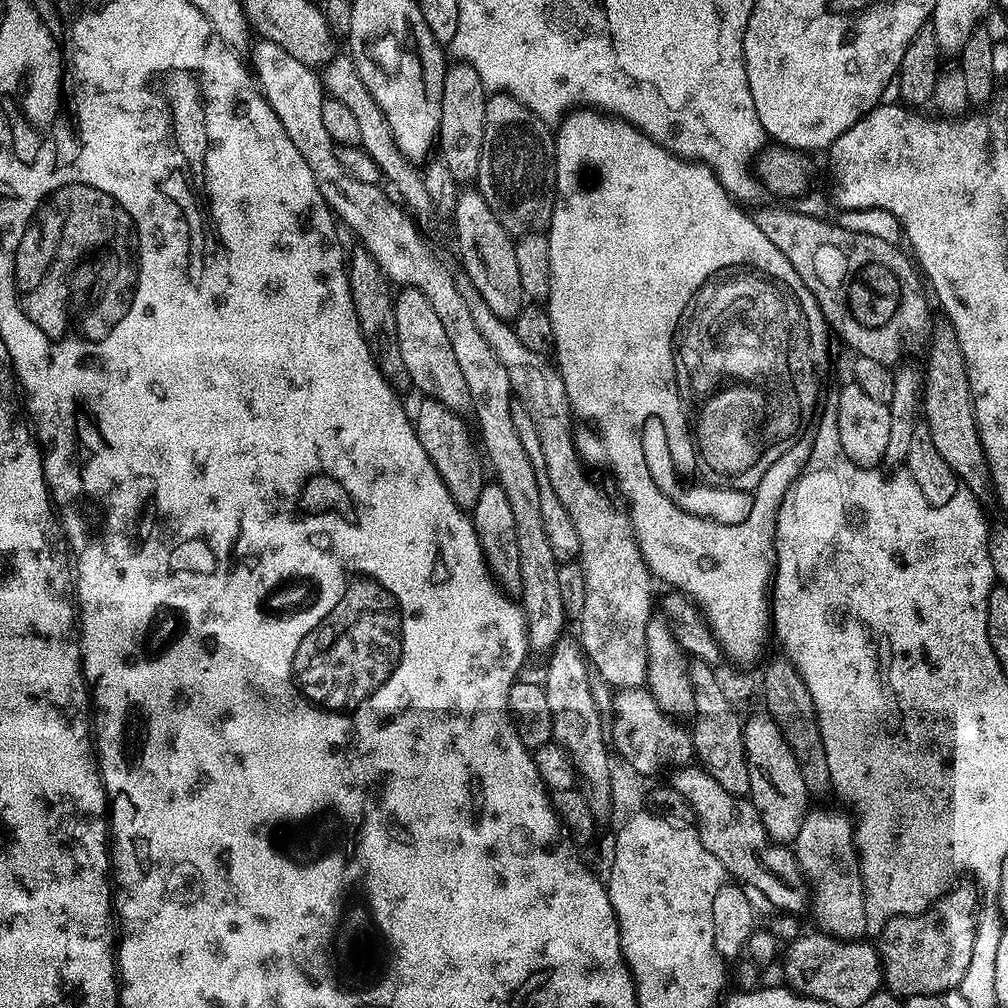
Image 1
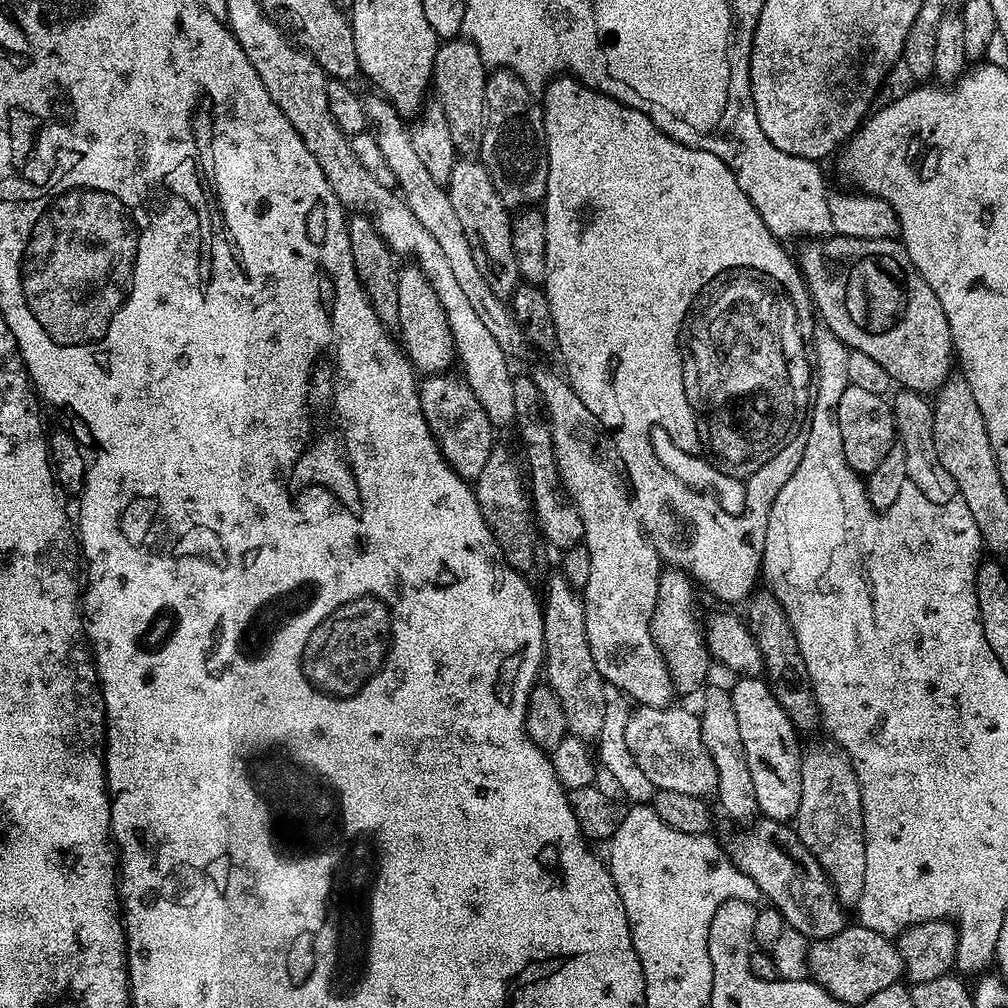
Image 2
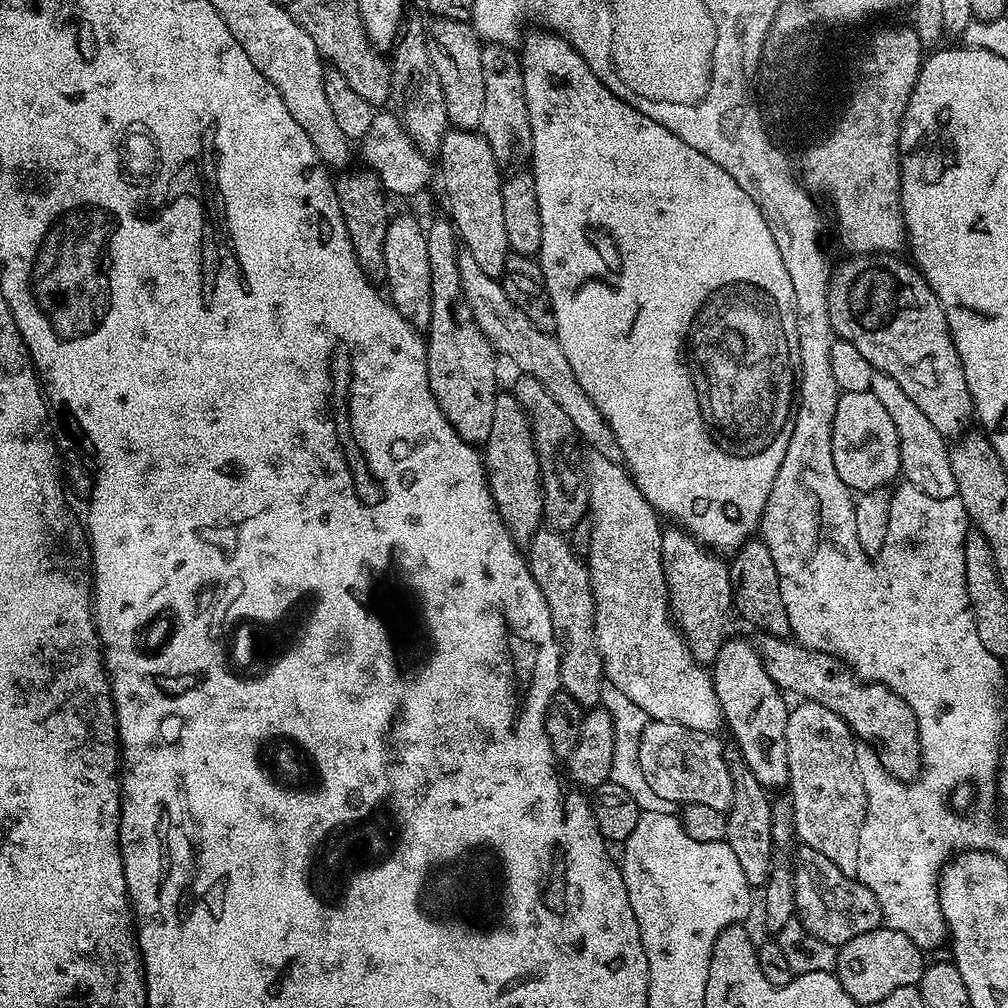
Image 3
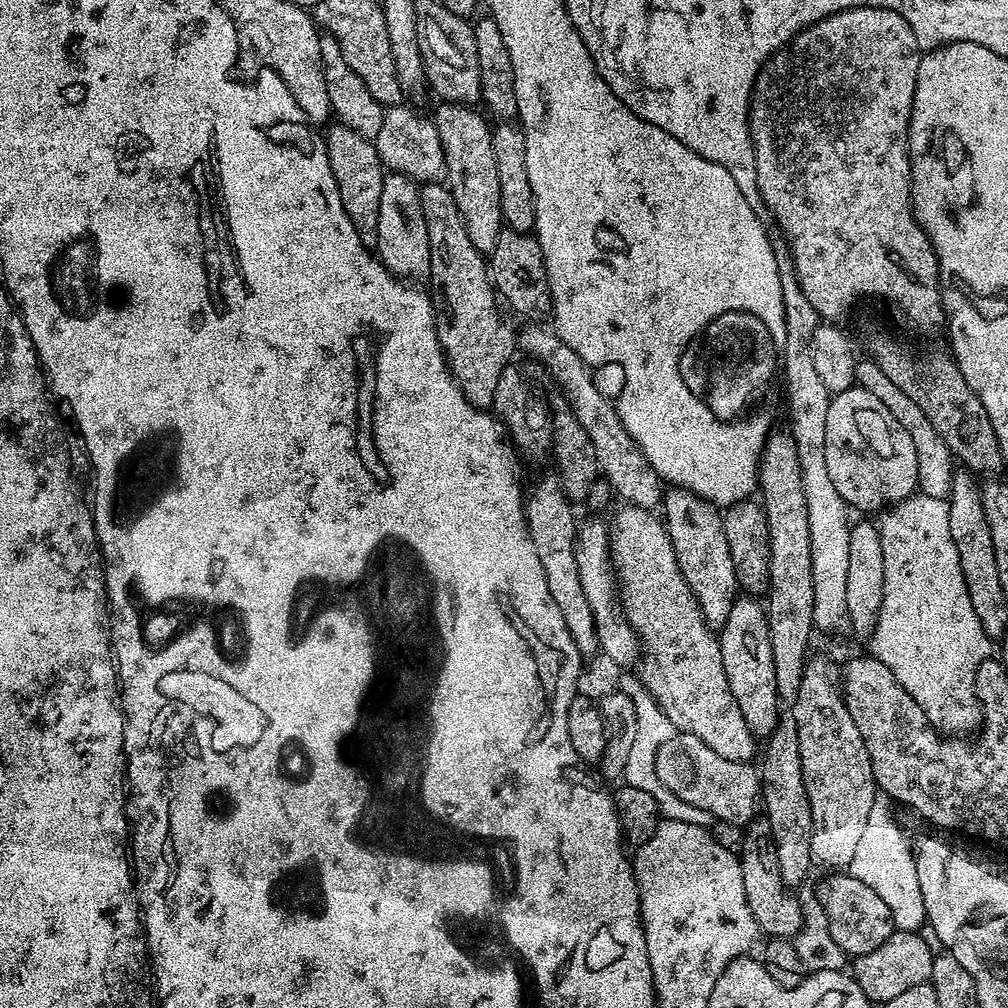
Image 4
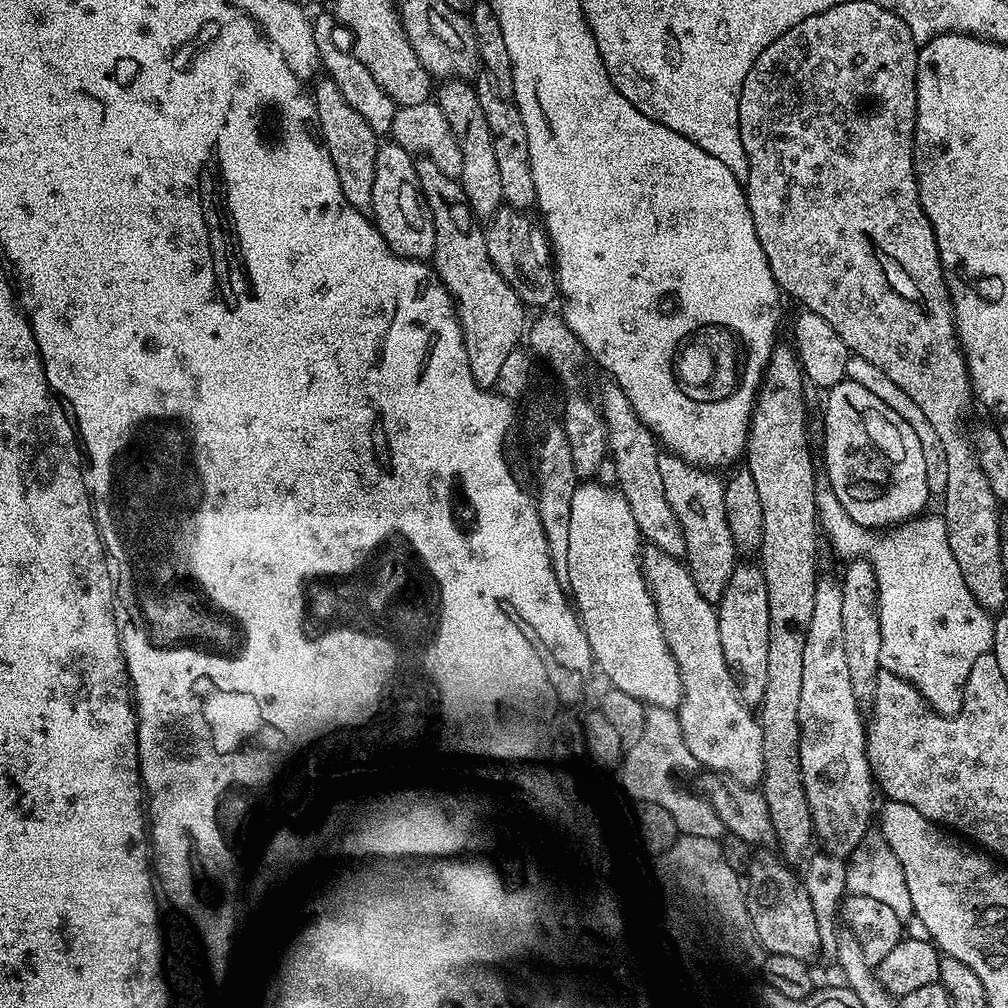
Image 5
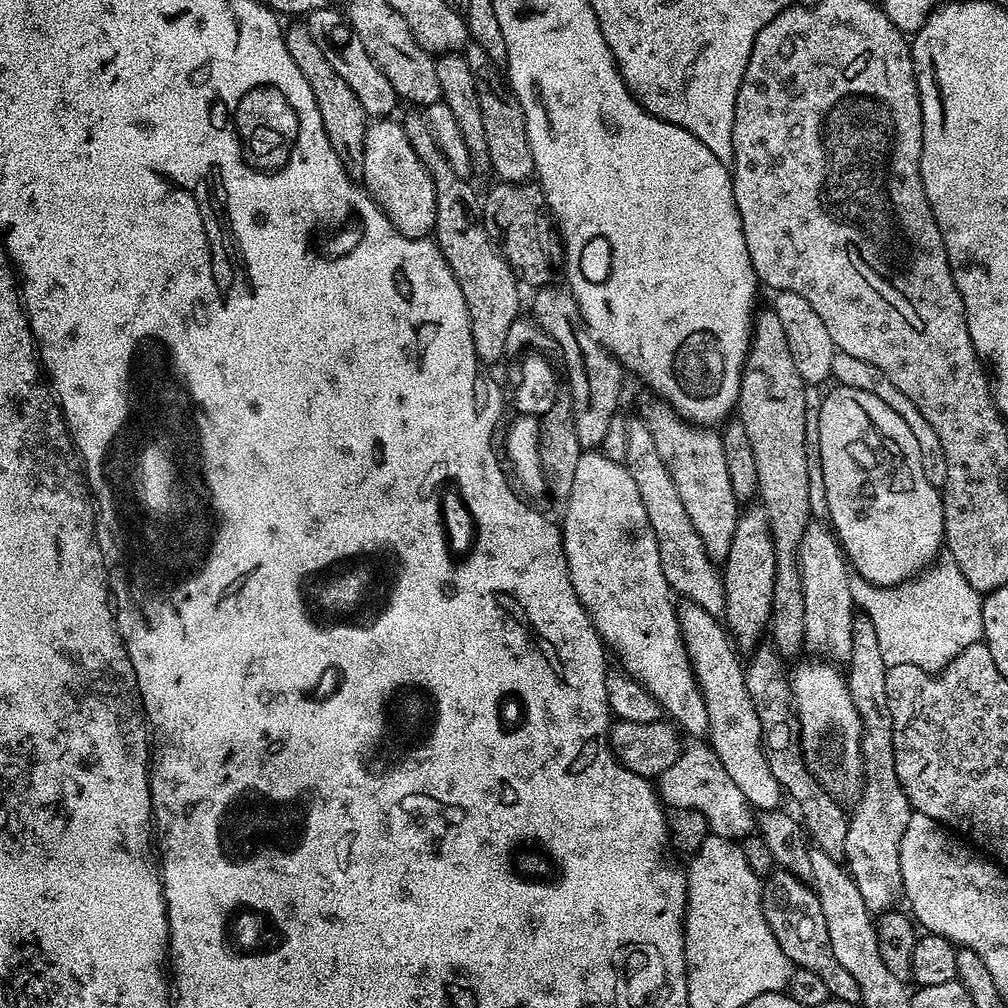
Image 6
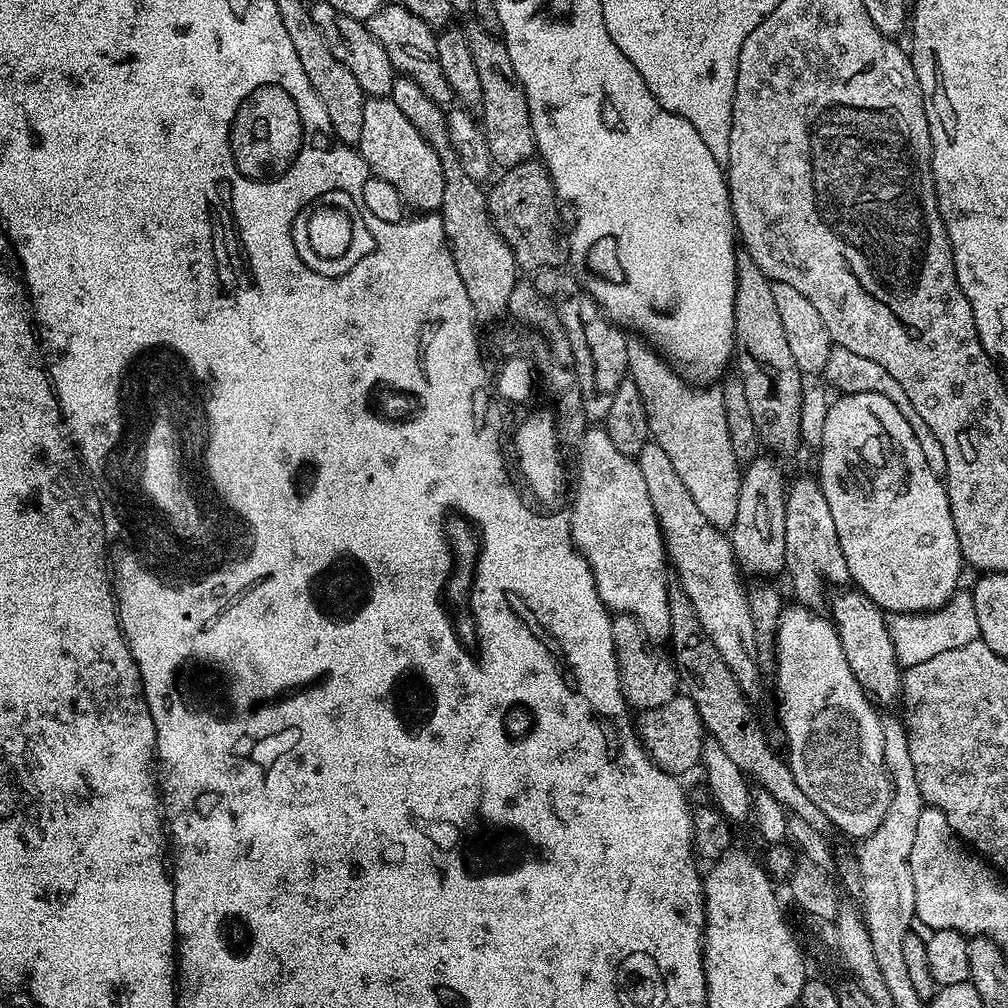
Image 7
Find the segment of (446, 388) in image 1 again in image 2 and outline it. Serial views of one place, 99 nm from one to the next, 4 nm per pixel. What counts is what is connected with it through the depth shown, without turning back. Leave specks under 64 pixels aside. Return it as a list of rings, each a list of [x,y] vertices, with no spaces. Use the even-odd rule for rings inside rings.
[[[415,266],[401,267],[398,271],[398,340],[408,361],[420,374],[444,374],[453,367],[456,360],[456,347],[450,334],[450,322],[446,322],[446,312],[438,302],[438,294],[430,282],[426,282],[426,274]]]

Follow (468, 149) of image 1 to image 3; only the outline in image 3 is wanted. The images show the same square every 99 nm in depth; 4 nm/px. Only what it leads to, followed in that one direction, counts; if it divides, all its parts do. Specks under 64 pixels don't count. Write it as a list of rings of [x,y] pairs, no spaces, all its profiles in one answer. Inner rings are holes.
[[[433,19],[426,28],[430,62],[438,70],[442,81],[442,95],[446,97],[446,114],[452,128],[479,129],[486,99],[482,82],[482,41],[476,29],[466,20]]]

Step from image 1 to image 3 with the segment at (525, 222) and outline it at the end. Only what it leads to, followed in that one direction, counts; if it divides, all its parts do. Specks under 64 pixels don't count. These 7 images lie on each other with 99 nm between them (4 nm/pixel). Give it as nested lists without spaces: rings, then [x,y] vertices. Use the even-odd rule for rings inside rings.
[[[485,43],[482,47],[482,82],[486,86],[486,99],[478,129],[480,135],[490,142],[490,150],[494,150],[494,158],[501,166],[527,165],[532,159],[532,131],[530,114],[526,110],[524,66],[517,49],[506,44]]]

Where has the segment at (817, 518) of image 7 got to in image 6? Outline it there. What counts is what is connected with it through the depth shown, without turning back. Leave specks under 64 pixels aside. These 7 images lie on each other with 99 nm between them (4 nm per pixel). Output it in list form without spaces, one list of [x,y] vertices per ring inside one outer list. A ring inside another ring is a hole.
[[[809,522],[802,534],[802,542],[796,555],[802,578],[802,602],[806,602],[804,642],[807,651],[821,652],[824,655],[821,657],[844,666],[852,657],[854,619],[852,580],[854,581],[854,576],[850,571],[850,561],[845,556],[840,541],[836,539],[835,532],[827,523],[822,523],[824,522]]]

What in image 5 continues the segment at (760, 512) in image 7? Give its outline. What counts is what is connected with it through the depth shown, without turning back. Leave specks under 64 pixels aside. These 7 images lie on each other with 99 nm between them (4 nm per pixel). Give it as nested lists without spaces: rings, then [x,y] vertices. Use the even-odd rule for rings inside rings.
[[[737,563],[725,594],[719,600],[716,617],[722,638],[722,652],[740,686],[740,697],[749,706],[759,705],[768,685],[766,654],[770,654],[770,598],[764,570],[759,563]]]

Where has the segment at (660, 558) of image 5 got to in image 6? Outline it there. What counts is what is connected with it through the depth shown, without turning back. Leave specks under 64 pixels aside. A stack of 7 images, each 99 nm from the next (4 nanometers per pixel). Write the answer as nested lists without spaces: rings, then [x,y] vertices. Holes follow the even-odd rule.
[[[681,603],[676,608],[676,619],[680,624],[680,636],[692,665],[692,673],[699,692],[704,696],[706,714],[709,716],[707,743],[722,762],[726,774],[734,778],[734,786],[742,790],[753,809],[760,812],[779,809],[782,789],[768,765],[764,745],[761,743],[758,716],[750,700],[750,694],[747,693],[745,665],[742,660],[740,664],[739,658],[732,650],[729,635],[717,617],[702,610],[699,604]]]

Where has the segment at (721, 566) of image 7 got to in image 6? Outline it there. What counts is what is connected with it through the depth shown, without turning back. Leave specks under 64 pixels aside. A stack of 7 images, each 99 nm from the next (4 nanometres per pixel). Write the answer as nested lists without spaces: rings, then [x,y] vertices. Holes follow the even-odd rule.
[[[639,418],[628,420],[629,445],[626,451],[624,464],[626,465],[631,478],[638,486],[639,497],[642,498],[642,504],[646,508],[646,515],[649,519],[650,526],[654,530],[654,538],[657,539],[658,554],[661,555],[661,570],[665,575],[666,582],[669,584],[671,591],[677,597],[693,604],[699,604],[702,610],[706,610],[710,615],[717,618],[724,616],[724,577],[717,561],[708,556],[706,546],[699,533],[694,528],[690,520],[690,514],[686,514],[686,509],[682,506],[682,501],[678,498],[677,487],[670,476],[662,458],[658,458],[658,449],[654,446],[654,438],[650,438],[650,430],[646,430],[644,421]]]

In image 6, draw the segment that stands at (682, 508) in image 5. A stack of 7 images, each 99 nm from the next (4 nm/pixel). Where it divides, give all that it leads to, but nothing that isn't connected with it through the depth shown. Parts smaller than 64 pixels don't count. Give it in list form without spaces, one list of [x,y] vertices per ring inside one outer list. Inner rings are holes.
[[[644,390],[636,404],[640,407],[639,419],[644,421],[646,430],[650,430],[650,438],[654,438],[654,446],[658,449],[658,458],[662,458],[662,463],[669,470],[677,487],[678,498],[686,514],[690,514],[690,520],[702,538],[708,556],[722,562],[729,553],[734,530],[737,529],[740,501],[731,489],[720,432],[715,427],[691,424],[689,420],[684,420],[651,390]]]

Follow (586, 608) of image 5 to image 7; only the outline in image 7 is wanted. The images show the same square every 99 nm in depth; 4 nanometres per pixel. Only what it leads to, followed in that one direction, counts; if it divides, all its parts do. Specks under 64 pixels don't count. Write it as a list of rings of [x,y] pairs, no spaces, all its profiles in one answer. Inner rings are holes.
[[[590,426],[585,429],[576,455],[578,455],[579,470],[576,496],[570,508],[572,543],[591,567],[595,588],[609,611],[634,616],[649,641],[662,639],[665,641],[672,631],[668,598],[670,583],[668,584],[666,580],[668,563],[663,536],[653,506],[650,505],[650,496],[639,463],[633,457],[626,456],[616,449],[602,426]]]

